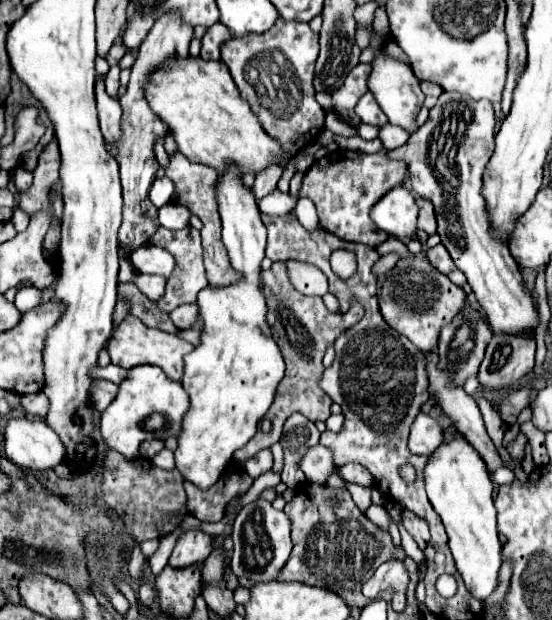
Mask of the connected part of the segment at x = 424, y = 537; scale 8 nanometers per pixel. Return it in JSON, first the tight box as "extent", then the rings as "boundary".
{"extent":[402,511,430,549],"boundary":[[[404,511],[402,513],[402,523],[404,523],[406,531],[414,537],[414,541],[418,543],[418,547],[424,549],[426,543],[428,543],[428,537],[430,537],[428,523],[422,517],[416,517],[412,511]]]}

